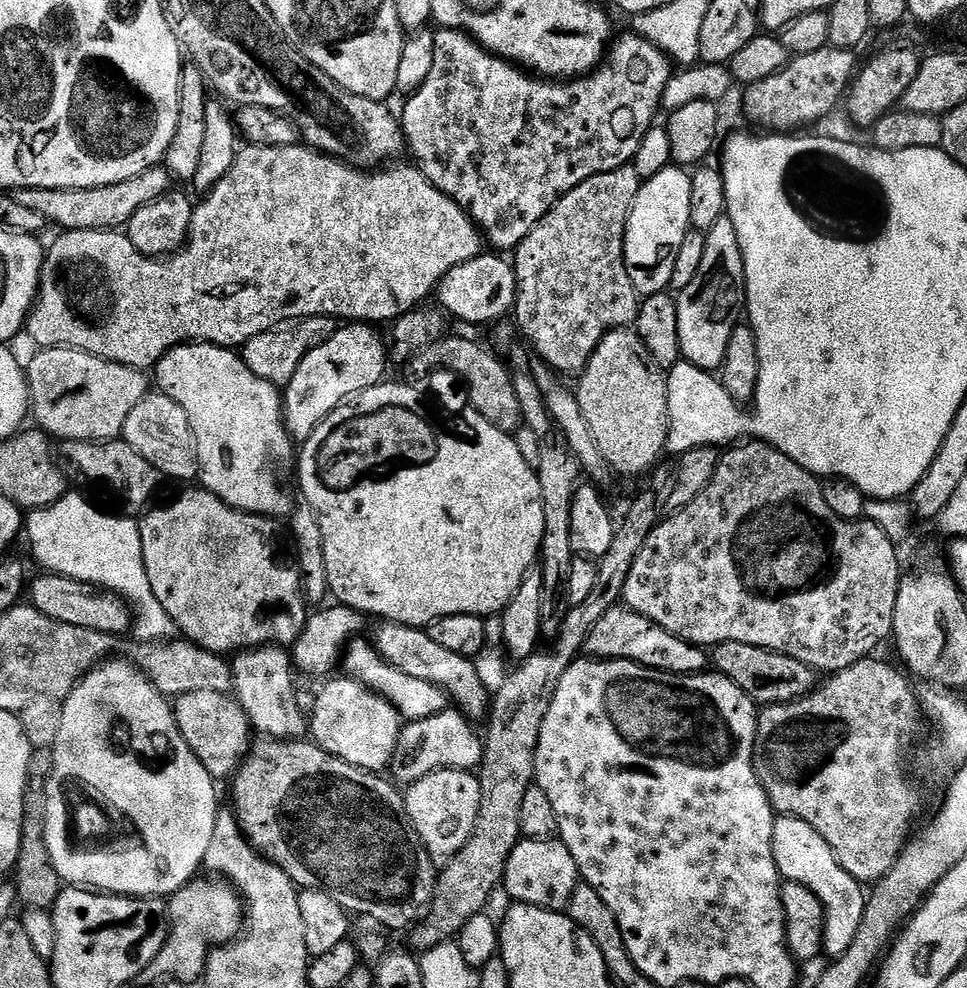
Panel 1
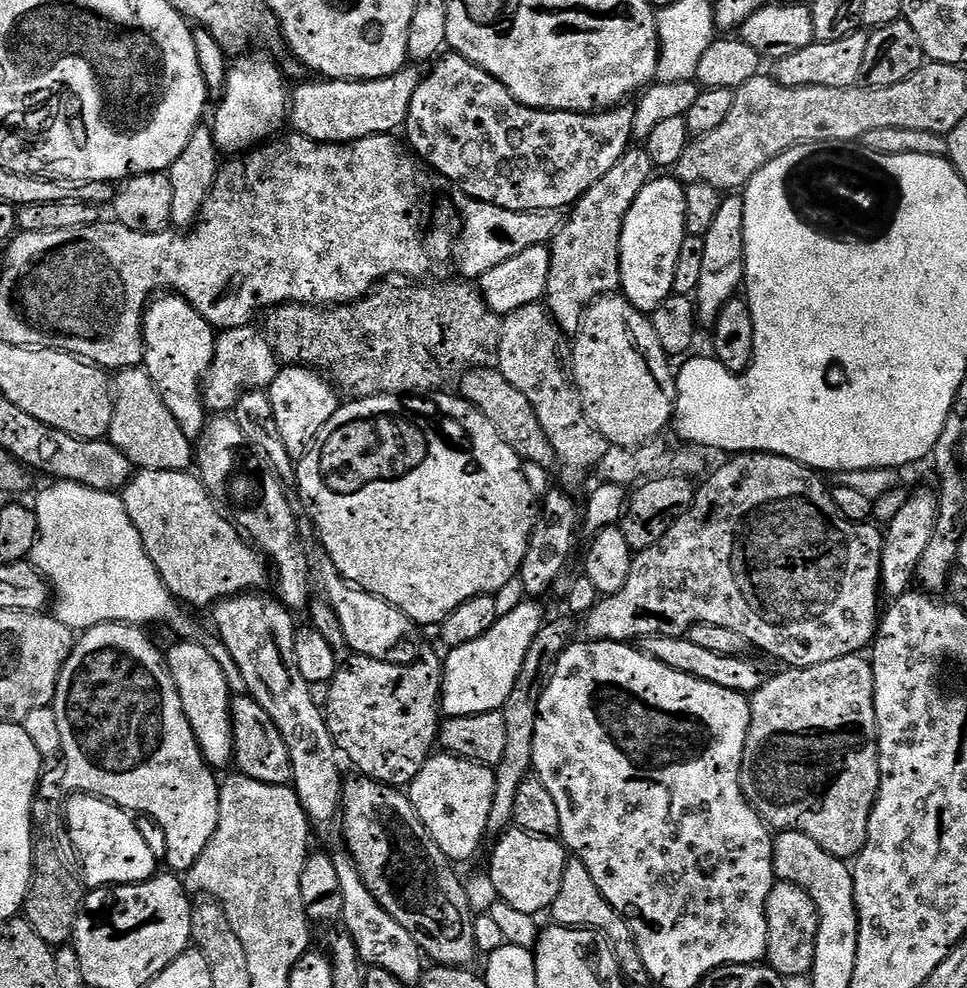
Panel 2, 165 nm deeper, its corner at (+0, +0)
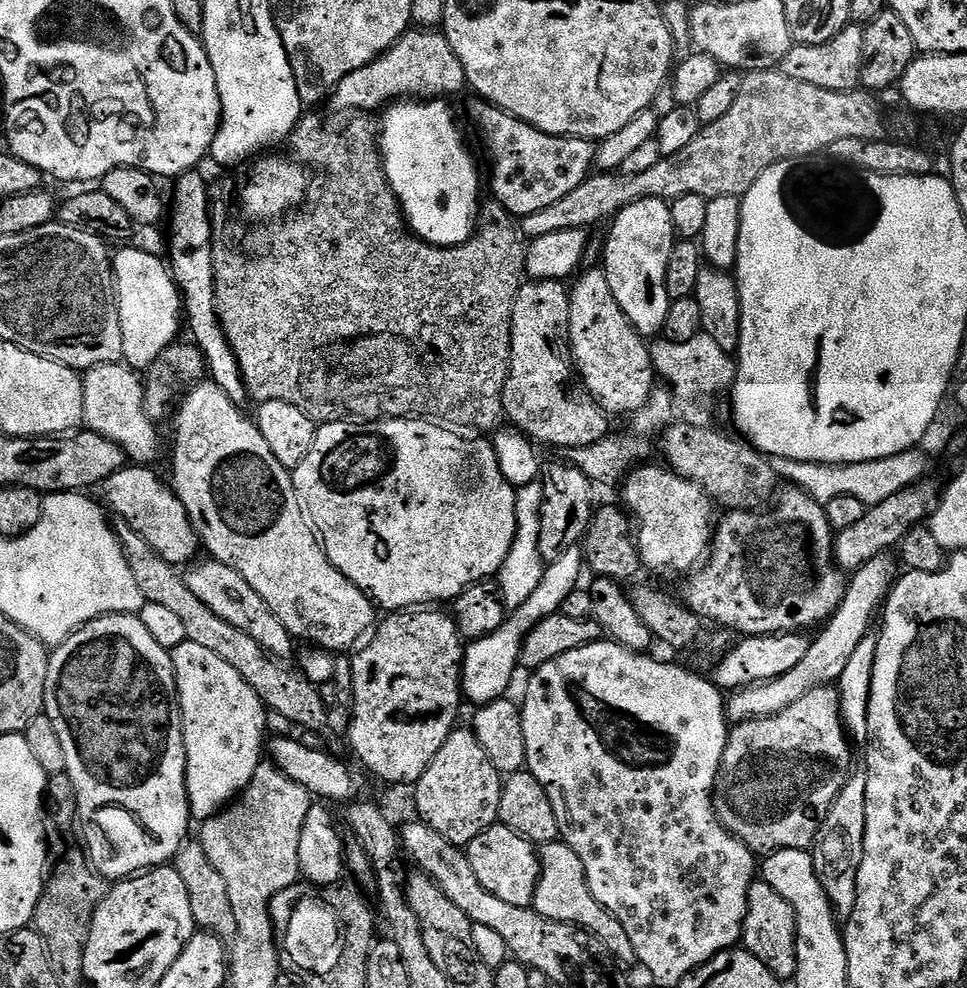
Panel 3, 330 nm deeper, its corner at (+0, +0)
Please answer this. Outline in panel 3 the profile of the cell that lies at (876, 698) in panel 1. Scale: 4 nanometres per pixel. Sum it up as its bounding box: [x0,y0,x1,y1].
[712,686,853,854]

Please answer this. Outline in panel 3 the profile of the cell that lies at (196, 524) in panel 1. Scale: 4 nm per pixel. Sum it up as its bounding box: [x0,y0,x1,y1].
[102,466,202,565]

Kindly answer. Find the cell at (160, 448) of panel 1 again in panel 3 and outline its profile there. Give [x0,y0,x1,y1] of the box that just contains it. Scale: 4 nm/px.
[83,364,160,466]

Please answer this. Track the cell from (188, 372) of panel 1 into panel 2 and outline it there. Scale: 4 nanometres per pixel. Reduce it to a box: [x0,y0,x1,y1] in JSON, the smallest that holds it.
[142,294,217,438]

